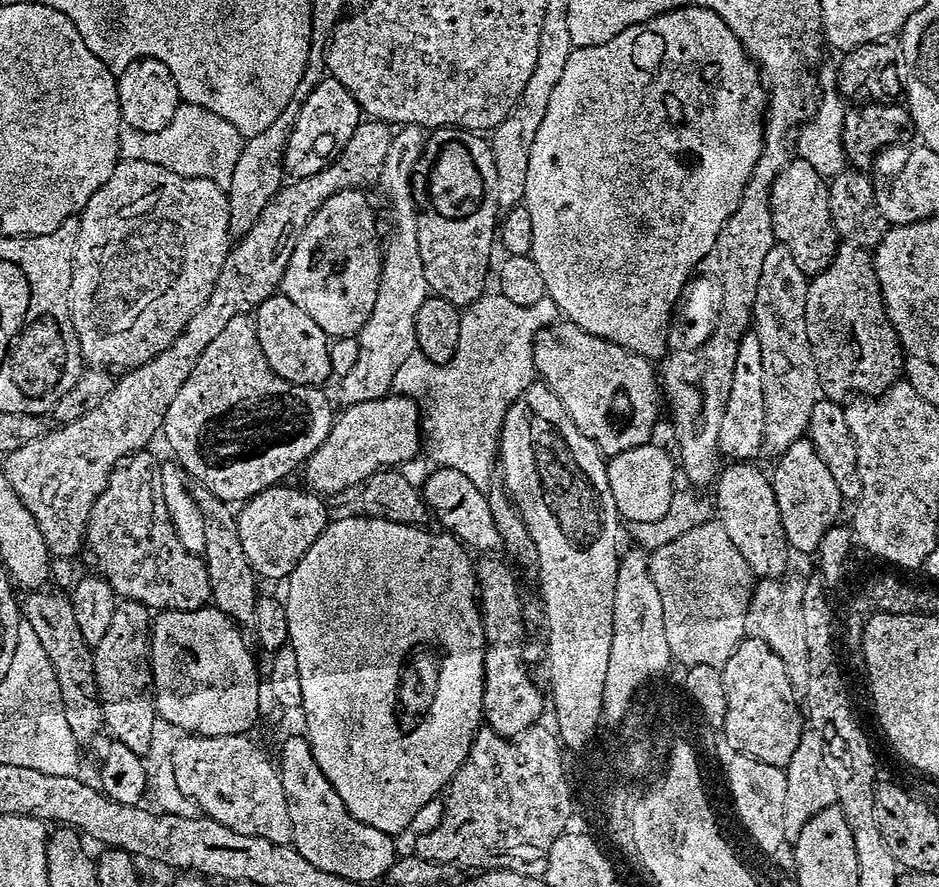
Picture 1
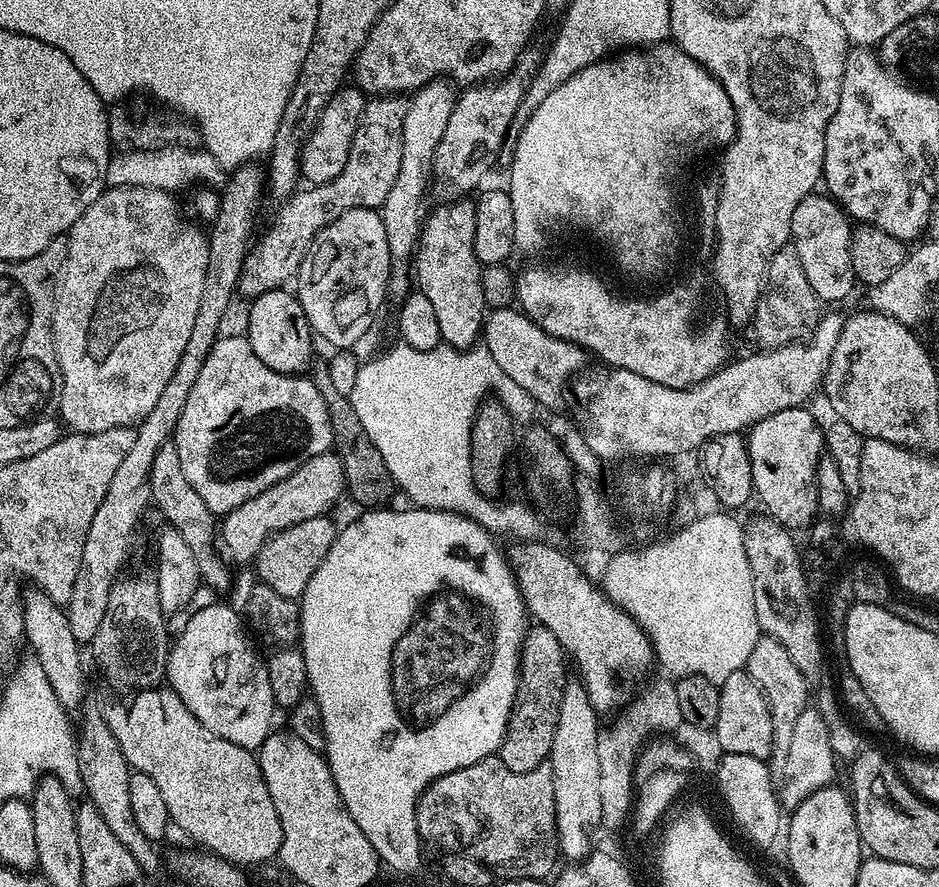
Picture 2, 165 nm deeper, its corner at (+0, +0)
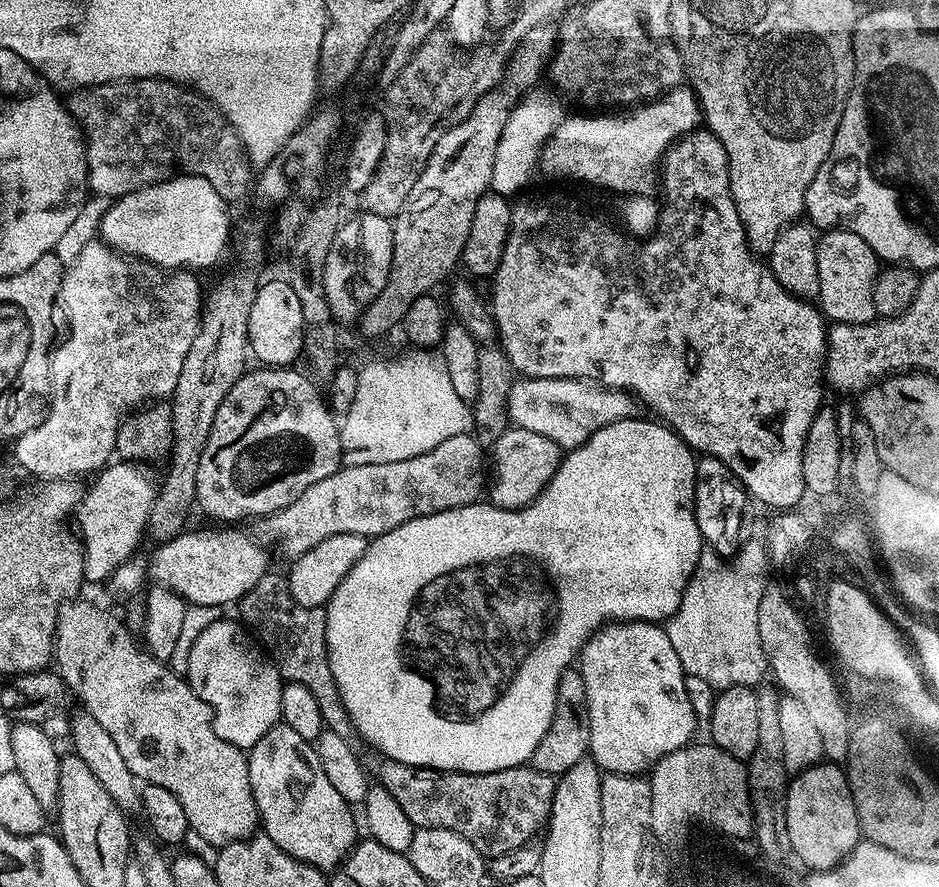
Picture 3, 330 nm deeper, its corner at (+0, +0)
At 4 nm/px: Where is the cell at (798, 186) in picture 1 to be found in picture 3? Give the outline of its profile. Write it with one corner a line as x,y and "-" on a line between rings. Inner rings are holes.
844,228
825,231
817,239
818,286
820,295
818,307
829,321
837,324
867,324
876,316
872,287
878,271
878,257
858,238
858,234

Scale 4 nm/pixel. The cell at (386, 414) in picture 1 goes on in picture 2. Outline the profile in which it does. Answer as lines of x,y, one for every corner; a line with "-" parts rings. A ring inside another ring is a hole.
329,450
302,462
302,466
298,466
298,470
294,470
294,474
290,474
282,482
270,486
270,490
262,490
262,494
258,494
258,498
250,498
250,502
242,502
242,506
230,510
223,517
224,525
221,523
218,528
218,544
222,549
224,560
232,566
236,566
236,564
251,565
260,552
261,546
276,532
286,530
298,522
306,522
310,518
318,518
331,513
330,510
335,506
336,499
340,495
343,497
345,492
344,461
336,455
335,451

